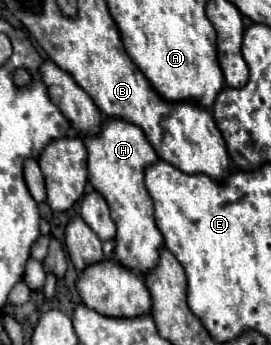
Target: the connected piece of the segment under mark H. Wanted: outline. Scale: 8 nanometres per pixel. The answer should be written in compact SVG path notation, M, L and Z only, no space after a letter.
M107 118L101 124L99 134L85 136L83 144L89 152L89 182L97 192L101 192L101 196L105 196L113 222L117 224L115 260L145 274L153 264L157 264L159 246L163 246L163 236L157 230L153 216L153 200L143 182L145 166L157 162L157 154L147 142L143 130L121 118Z

